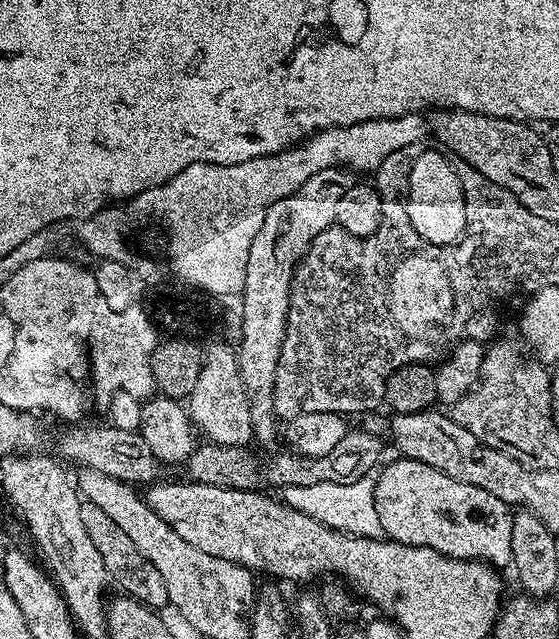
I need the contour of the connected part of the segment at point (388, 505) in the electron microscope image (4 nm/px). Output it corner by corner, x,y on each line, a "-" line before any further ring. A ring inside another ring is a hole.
396,457
393,463
386,463
375,476
375,501
378,521
382,521
382,529
387,538
396,543
404,543
407,547
429,547
455,559
483,561
497,569
504,569
504,566
512,563
510,533
513,512
508,504
498,501
498,497
491,493
486,493
486,489
454,481
446,477
446,473
438,473
438,469
430,465
422,465
422,461

